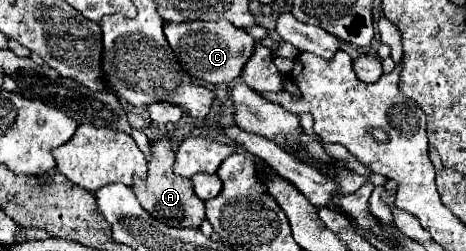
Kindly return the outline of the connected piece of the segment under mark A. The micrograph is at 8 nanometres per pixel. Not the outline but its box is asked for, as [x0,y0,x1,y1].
[134,138,206,228]

